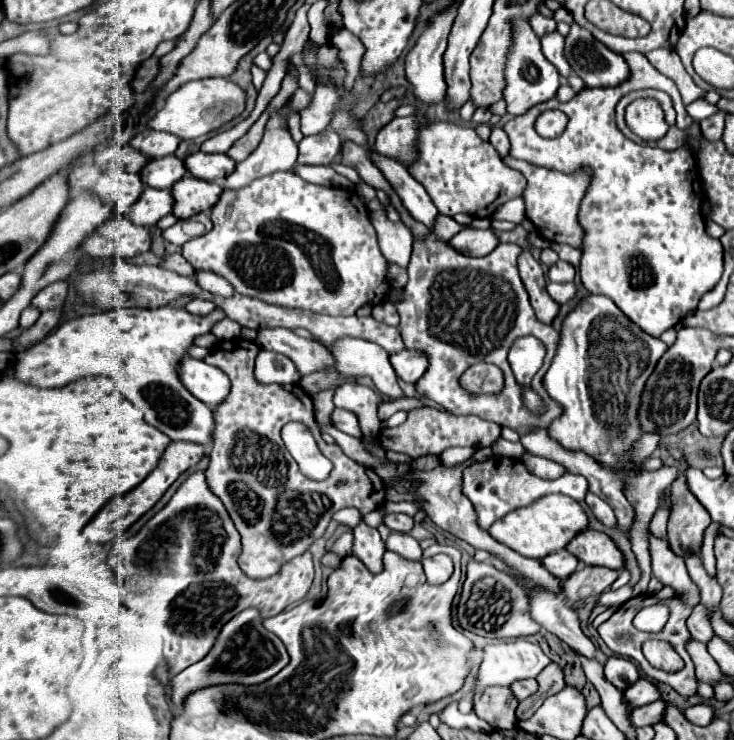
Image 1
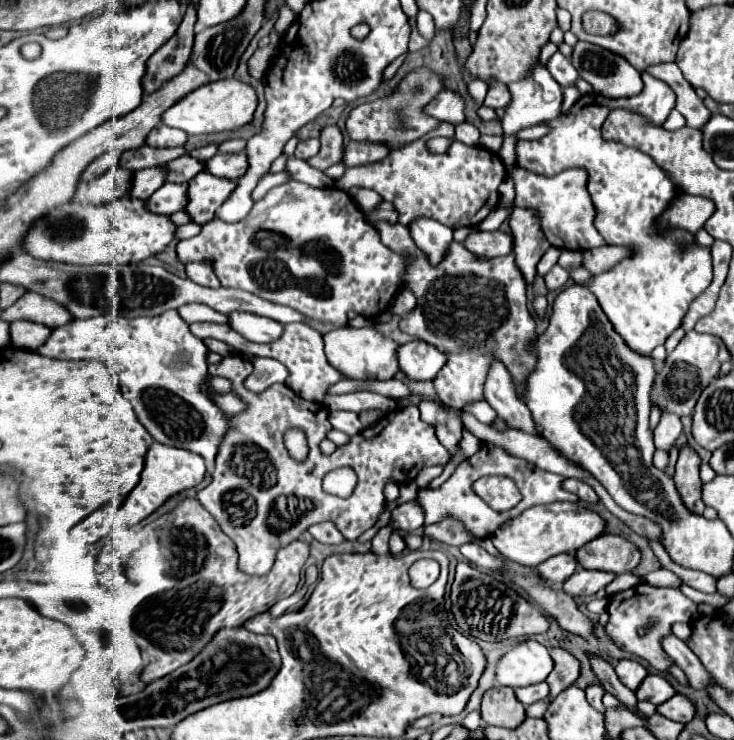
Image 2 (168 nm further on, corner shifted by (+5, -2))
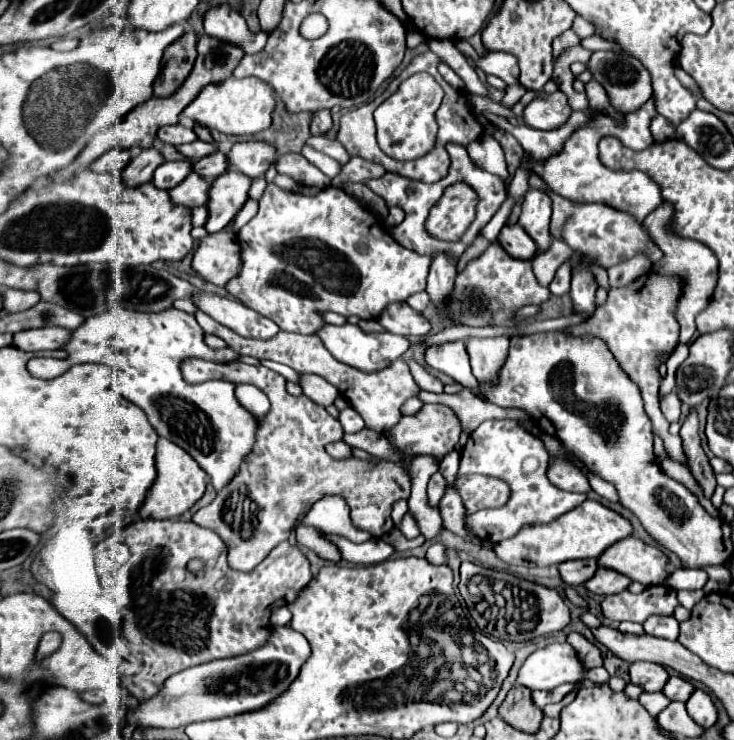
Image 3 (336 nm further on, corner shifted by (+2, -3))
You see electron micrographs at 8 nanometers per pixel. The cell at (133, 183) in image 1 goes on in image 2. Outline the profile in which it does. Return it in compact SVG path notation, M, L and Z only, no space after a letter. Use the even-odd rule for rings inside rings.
M147 168L147 170L139 170L135 172L133 180L131 180L131 188L129 194L133 198L139 200L147 200L157 188L161 188L165 184L165 176L161 168Z

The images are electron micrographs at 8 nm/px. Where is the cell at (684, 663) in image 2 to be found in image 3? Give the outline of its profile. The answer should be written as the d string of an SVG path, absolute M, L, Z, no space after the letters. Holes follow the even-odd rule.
M648 617L644 621L644 631L654 637L676 641L678 639L678 621L674 617Z

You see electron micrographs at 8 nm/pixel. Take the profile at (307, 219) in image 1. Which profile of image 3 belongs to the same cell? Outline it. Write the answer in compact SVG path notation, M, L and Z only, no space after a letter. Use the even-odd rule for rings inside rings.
M270 183L258 203L258 213L240 229L238 237L244 265L242 271L226 283L226 291L250 309L272 319L282 331L302 335L316 333L324 325L318 311L378 319L386 305L406 301L410 295L426 289L426 277L432 263L430 257L398 245L384 223L340 187L324 187L318 195L306 197Z

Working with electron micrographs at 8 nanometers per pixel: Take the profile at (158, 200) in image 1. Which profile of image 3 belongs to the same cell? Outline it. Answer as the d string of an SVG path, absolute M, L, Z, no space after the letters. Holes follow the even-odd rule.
M190 173L190 177L186 177L186 181L176 185L174 189L170 189L170 195L174 197L174 203L194 209L194 207L208 203L210 187L212 187L212 181L206 181L198 173Z

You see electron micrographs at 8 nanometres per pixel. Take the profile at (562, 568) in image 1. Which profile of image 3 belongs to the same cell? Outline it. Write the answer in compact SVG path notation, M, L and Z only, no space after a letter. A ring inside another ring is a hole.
M578 559L578 561L564 561L560 567L560 575L564 579L564 583L568 585L582 585L586 583L592 573L598 569L598 561L596 559Z

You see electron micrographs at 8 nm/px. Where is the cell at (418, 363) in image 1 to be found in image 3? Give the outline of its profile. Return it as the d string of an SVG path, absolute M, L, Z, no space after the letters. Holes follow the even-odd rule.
M450 341L450 343L428 347L426 363L430 367L450 375L454 381L458 381L466 387L472 387L472 391L478 395L478 381L474 381L474 375L470 371L464 341Z

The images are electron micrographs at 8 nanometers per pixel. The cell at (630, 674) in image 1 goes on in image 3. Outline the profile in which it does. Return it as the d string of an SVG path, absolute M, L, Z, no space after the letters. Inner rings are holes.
M632 663L630 683L640 685L644 691L662 691L668 681L668 671L658 663Z

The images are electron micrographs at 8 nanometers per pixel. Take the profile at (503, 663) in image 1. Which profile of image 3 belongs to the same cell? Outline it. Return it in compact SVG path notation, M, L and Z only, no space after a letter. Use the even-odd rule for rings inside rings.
M552 643L544 649L538 649L534 651L526 663L522 665L520 669L520 675L518 675L518 685L524 685L528 689L544 689L544 691L550 691L562 683L576 683L576 681L592 681L592 683L606 683L608 681L608 671L604 667L594 667L594 669L586 669L582 665L582 661L576 657L574 653L574 647L570 643Z

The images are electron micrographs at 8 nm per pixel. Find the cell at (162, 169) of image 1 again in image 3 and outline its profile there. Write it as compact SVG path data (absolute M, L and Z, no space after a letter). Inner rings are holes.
M216 151L214 155L204 157L194 163L194 171L200 173L202 177L208 177L208 179L220 177L224 171L228 171L228 167L230 167L230 163L226 161L226 155L222 151Z

